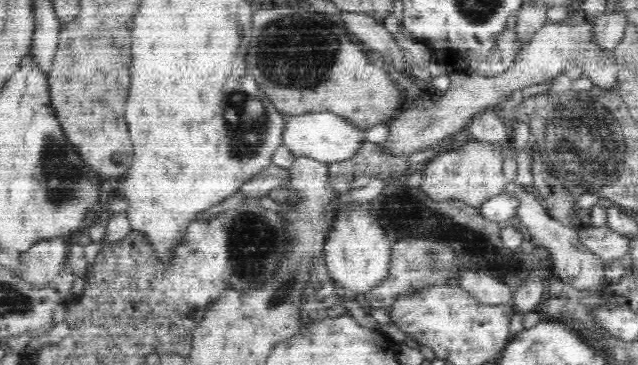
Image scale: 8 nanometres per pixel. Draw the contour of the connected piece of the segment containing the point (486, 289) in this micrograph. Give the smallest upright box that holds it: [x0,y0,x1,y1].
[455,271,514,305]

